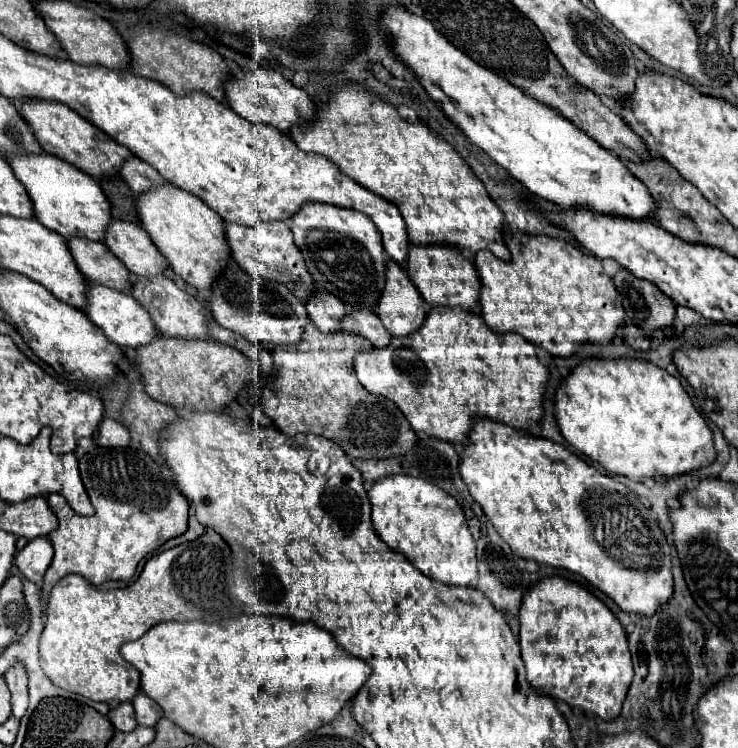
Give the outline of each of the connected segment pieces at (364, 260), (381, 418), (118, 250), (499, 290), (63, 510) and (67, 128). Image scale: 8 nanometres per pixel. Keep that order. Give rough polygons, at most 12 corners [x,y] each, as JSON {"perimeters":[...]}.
{"perimeters":[[[304,204],[290,220],[316,282],[376,312],[382,236],[362,212]],[[308,326],[272,352],[258,404],[284,434],[348,458],[404,456],[418,436],[358,382],[362,336]],[[112,220],[104,244],[138,278],[168,268],[138,224]],[[508,234],[476,254],[490,330],[560,358],[626,324],[596,256]],[[96,446],[80,476],[96,508],[48,504],[54,560],[94,586],[188,528],[188,500],[142,450]],[[60,102],[20,114],[44,152],[94,176],[132,156]]]}

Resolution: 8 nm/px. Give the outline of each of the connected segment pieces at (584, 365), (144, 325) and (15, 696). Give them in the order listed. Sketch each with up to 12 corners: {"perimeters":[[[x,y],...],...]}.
{"perimeters":[[[582,360],[556,394],[570,446],[628,480],[714,462],[680,380]],[[88,286],[86,316],[118,346],[160,336],[130,294]],[[22,664],[8,668],[12,714],[20,720],[28,708],[28,676]]]}

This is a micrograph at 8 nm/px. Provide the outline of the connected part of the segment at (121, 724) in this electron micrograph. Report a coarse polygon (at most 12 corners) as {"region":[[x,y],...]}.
{"region":[[122,702],[108,712],[108,720],[120,732],[136,728],[134,708]]}

